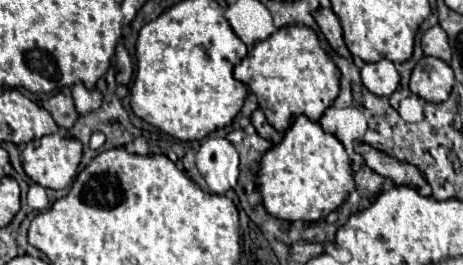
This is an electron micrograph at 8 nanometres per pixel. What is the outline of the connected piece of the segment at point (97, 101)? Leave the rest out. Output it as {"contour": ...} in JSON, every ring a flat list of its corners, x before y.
{"contour":[[74,84,72,86,72,98,78,114,88,114,100,108,102,104,102,94,98,90,86,90,84,84]]}

